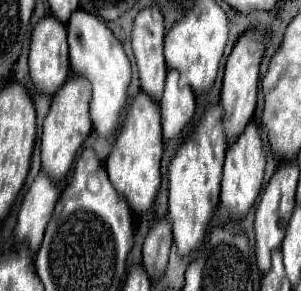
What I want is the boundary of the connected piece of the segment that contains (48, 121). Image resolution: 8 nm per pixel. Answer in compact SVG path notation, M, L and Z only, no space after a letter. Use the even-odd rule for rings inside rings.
M70 74L70 78L66 80L66 86L62 86L58 94L54 94L50 112L44 118L44 126L42 126L42 170L44 174L50 174L52 180L62 180L66 172L70 170L78 148L88 138L90 130L92 130L90 82L86 82L86 78L82 78L80 74Z

